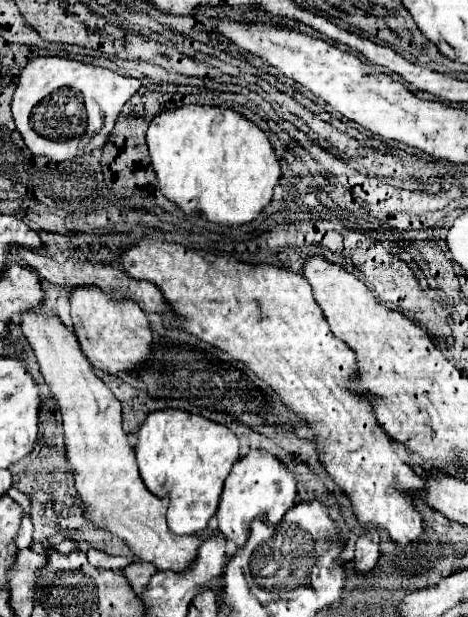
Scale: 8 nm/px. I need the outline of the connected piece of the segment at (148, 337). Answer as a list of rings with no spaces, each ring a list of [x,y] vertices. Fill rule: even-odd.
[[[74,286],[70,290],[70,308],[70,316],[74,322],[74,330],[80,338],[82,350],[94,368],[118,374],[132,370],[148,358],[154,336],[142,308],[138,308],[134,300],[116,300],[110,292],[98,286]]]

